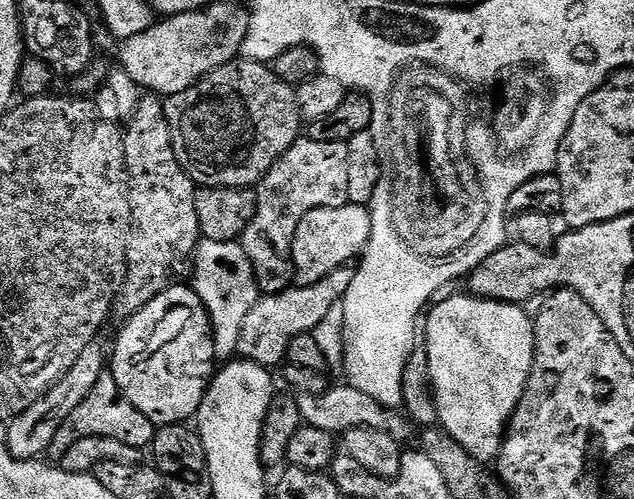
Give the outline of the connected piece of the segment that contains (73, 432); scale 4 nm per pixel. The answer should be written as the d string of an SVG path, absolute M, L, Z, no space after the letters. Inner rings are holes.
M106 370L102 378L98 378L94 390L86 394L82 406L78 406L78 410L74 410L74 414L70 414L66 422L62 422L58 434L54 434L50 452L51 455L54 454L53 457L59 458L66 454L66 450L70 450L70 446L74 446L74 442L78 442L78 438L94 438L95 436L114 438L114 442L126 442L126 446L147 449L157 431L157 425L152 424L150 418L146 418L146 414L142 414L142 410L138 410L138 406L130 402L130 398L126 398L122 390L118 390L118 382L114 382L111 371Z

